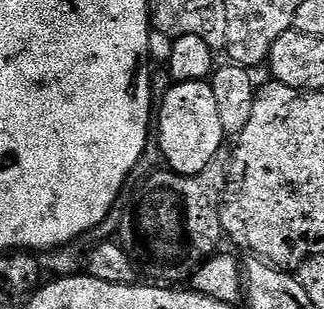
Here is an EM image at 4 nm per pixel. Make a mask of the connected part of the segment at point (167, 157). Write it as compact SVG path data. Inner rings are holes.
M209 80L174 83L157 106L156 132L165 164L173 172L196 175L215 161L222 149L224 134Z

